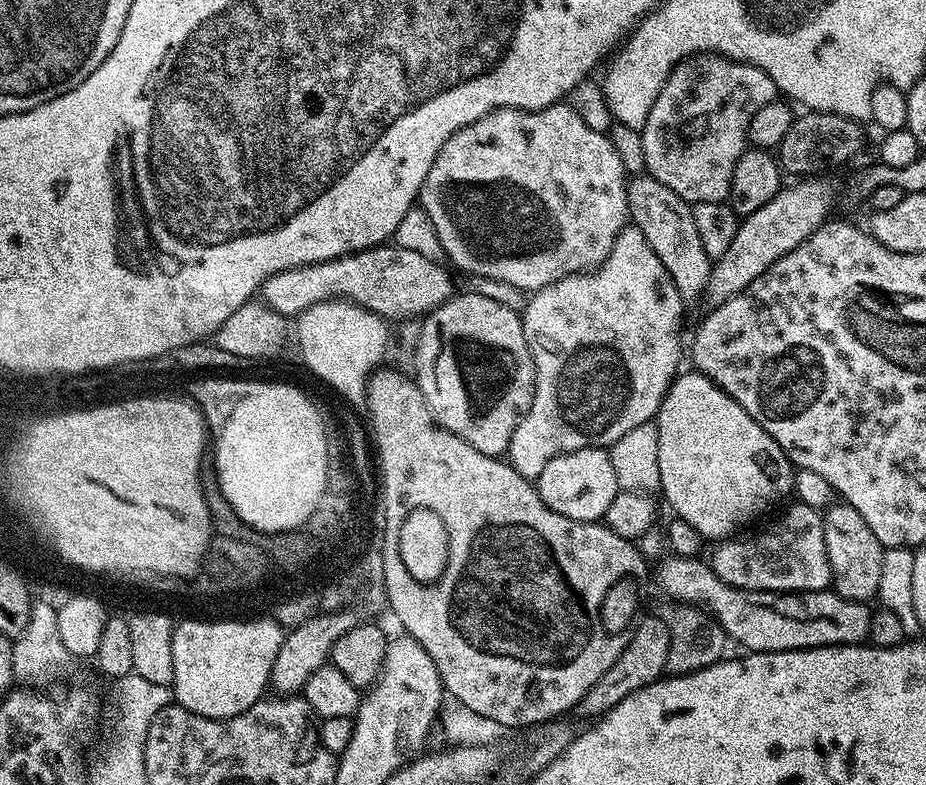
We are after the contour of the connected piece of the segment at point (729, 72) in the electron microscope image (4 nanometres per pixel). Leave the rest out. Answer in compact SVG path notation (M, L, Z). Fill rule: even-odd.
M698 52L680 60L673 66L654 106L650 106L650 114L640 133L642 146L645 147L647 175L670 187L690 205L723 201L732 191L734 166L748 144L750 122L762 106L777 99L777 96L770 74L758 66L729 60L727 56L717 56L714 52Z

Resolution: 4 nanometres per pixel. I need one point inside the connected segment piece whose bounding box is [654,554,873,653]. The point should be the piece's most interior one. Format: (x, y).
(760, 621)

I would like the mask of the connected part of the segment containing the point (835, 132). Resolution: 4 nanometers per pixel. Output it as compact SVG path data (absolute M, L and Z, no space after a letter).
M805 111L792 121L786 138L782 138L778 149L778 163L792 178L808 178L813 174L824 174L831 164L844 164L852 160L864 148L864 132L861 121L851 120L829 112Z

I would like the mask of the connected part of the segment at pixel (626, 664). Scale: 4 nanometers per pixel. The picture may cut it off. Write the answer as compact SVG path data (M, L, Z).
M645 615L634 631L628 636L628 645L622 650L618 662L590 686L590 690L580 699L578 712L591 718L599 718L609 712L622 698L630 698L634 690L642 690L642 686L650 686L665 675L664 667L670 654L669 621L660 616Z

